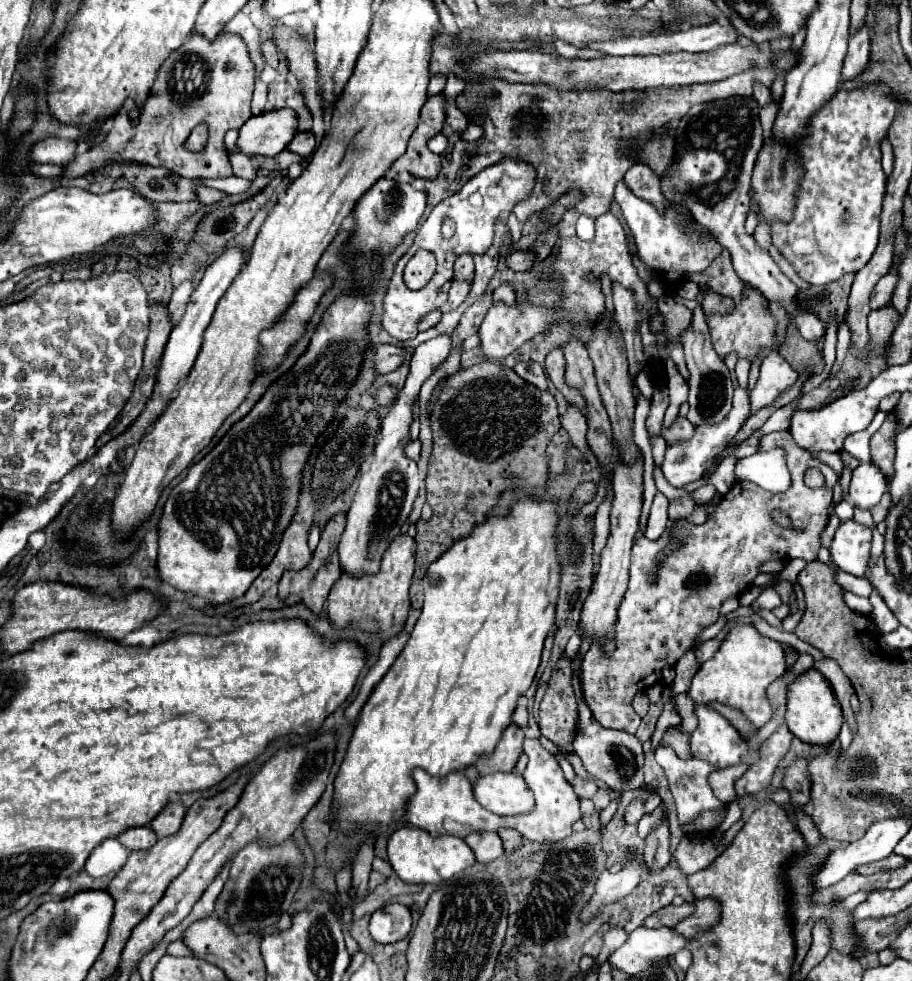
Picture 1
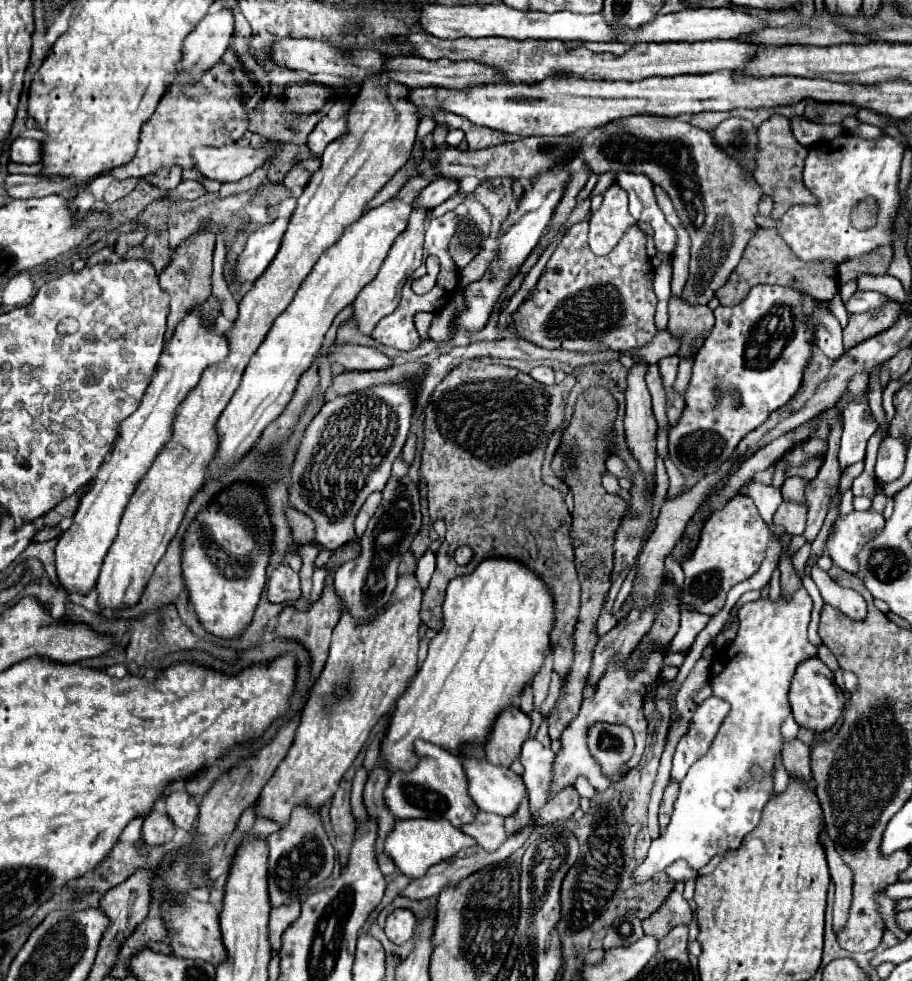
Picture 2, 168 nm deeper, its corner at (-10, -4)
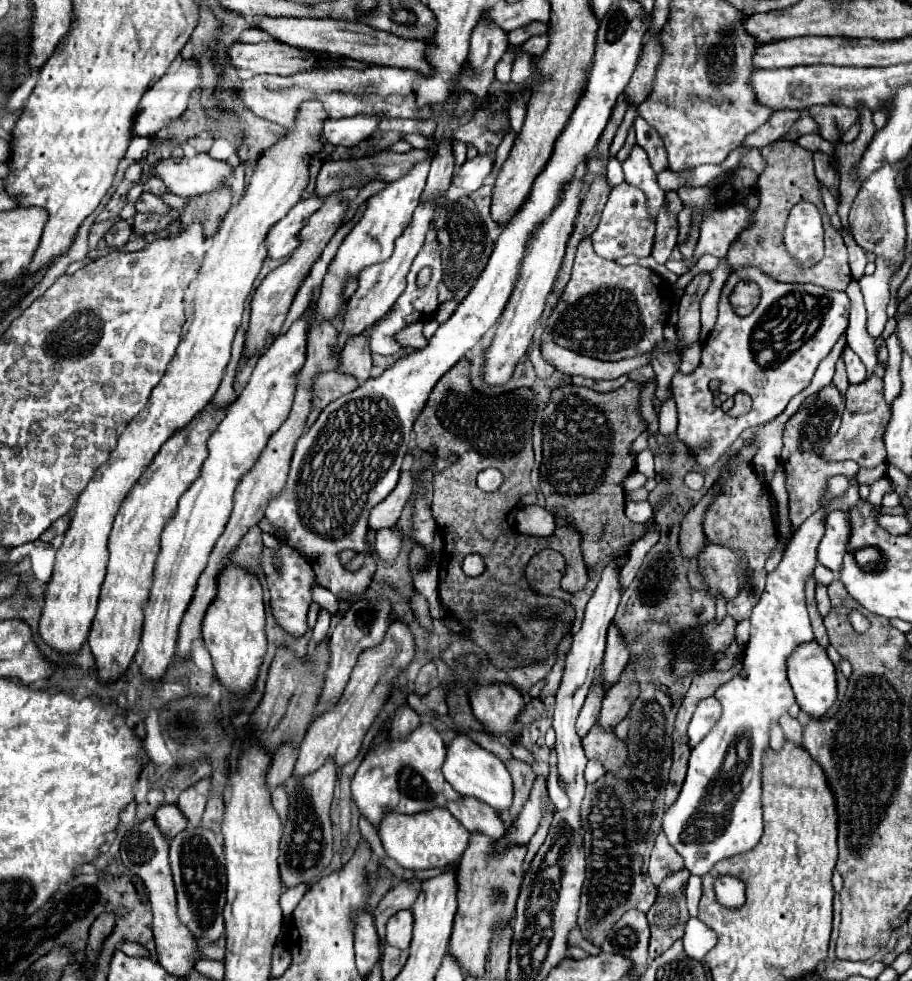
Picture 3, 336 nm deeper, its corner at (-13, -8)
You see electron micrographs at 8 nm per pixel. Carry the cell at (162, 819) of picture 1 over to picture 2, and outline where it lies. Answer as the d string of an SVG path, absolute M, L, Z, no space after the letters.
M172 792L166 798L166 814L176 828L190 830L198 816L198 804L188 792Z

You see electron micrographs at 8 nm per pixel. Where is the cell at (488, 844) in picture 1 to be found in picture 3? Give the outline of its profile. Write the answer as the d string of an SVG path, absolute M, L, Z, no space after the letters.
M461 796L459 800L451 800L445 804L445 808L465 826L469 832L483 832L489 838L501 838L505 834L505 826L501 816L487 806L485 802L471 798L471 796Z

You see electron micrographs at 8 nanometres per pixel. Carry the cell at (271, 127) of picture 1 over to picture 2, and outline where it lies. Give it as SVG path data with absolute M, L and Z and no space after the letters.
M262 142L258 148L230 144L222 148L198 148L194 150L196 170L206 178L216 178L220 182L236 182L256 168L270 162L280 150L284 142Z

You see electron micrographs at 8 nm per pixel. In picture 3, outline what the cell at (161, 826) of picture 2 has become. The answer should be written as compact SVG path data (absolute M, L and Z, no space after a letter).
M163 804L157 812L155 812L155 820L157 826L161 828L161 832L169 838L175 838L179 832L185 830L187 826L187 818L183 816L183 812L177 808L177 804Z

